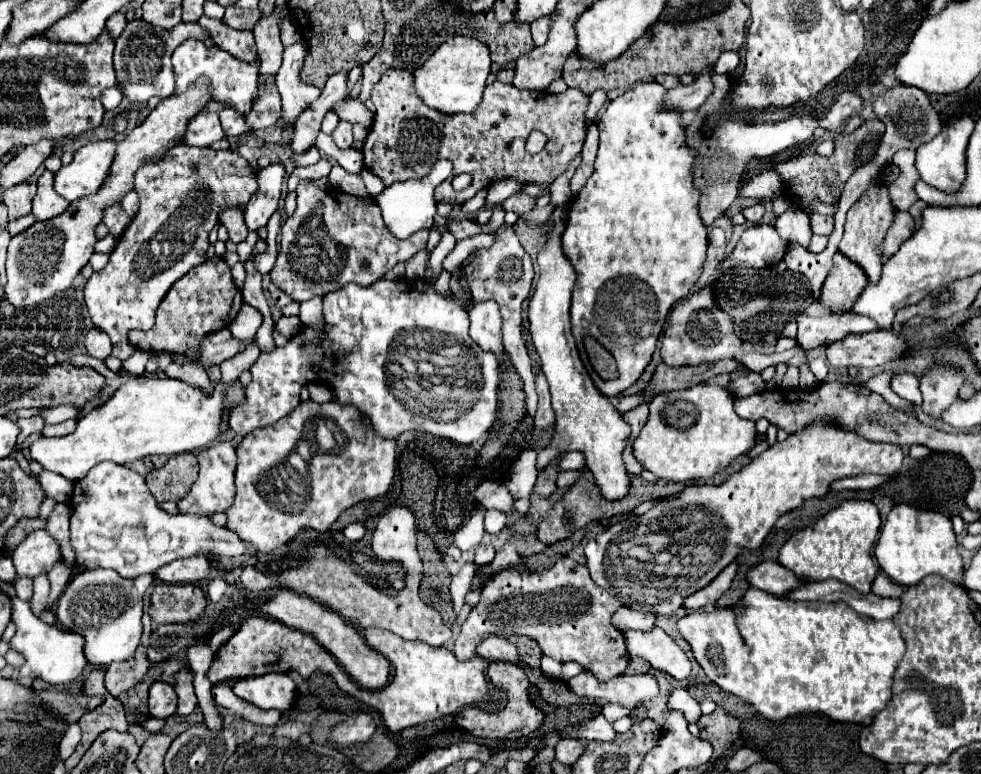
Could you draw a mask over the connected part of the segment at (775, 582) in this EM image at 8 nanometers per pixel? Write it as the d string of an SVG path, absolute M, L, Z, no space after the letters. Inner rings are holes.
M772 560L760 562L754 568L750 568L746 572L746 582L750 586L764 590L764 592L770 592L774 596L786 594L788 590L794 590L800 584L804 584L790 570L786 570L784 566L780 566L778 562L772 562Z

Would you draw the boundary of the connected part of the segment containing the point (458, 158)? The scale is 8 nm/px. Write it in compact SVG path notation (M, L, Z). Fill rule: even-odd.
M388 70L380 82L372 88L372 104L376 106L376 116L372 122L372 128L366 136L366 144L362 148L364 154L364 166L376 174L384 186L392 186L394 182L410 180L410 178L422 178L432 170L432 164L440 158L446 158L454 164L454 174L468 172L472 176L472 184L460 192L456 192L450 184L450 180L444 180L436 188L436 200L438 202L450 202L450 204L464 204L470 200L478 190L488 188L492 182L502 178L520 178L522 182L538 182L544 188L548 188L568 166L568 162L580 154L586 132L584 132L584 112L588 106L588 96L584 96L580 90L568 88L562 94L548 94L548 92L530 92L530 90L518 90L512 84L492 82L484 90L484 98L480 106L470 114L454 114L454 116L442 116L440 112L424 106L424 102L414 92L412 74L408 70ZM540 130L548 136L548 144L538 154L528 154L524 144L530 136L530 132Z

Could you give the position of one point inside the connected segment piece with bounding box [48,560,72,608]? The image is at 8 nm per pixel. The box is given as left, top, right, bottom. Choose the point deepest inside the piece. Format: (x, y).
(59, 575)

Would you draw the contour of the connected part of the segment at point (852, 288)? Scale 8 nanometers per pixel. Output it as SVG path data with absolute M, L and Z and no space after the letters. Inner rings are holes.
M840 252L834 254L832 262L832 270L828 272L820 288L818 302L832 314L836 314L836 310L848 312L852 310L852 302L856 302L856 298L868 284L868 278L858 264L854 264Z

